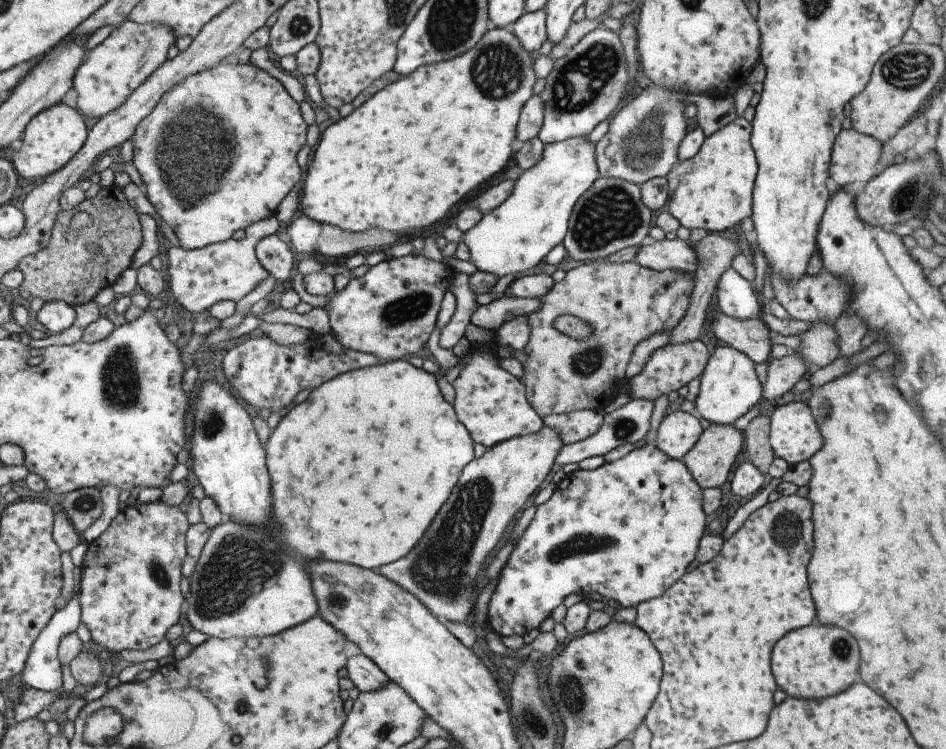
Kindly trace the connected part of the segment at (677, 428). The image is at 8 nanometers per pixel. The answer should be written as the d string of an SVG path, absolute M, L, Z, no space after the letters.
M678 409L662 418L654 444L665 456L681 461L703 430L695 413Z

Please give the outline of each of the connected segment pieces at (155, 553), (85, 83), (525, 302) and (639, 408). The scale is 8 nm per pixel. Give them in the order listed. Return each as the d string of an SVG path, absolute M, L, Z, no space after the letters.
M161 499L152 503L137 503L135 506L128 506L124 511L118 513L117 518L113 520L111 526L107 530L94 540L88 543L88 551L85 562L81 569L81 581L80 581L80 603L81 603L81 616L82 622L86 625L91 634L91 638L98 646L103 646L108 649L109 652L123 652L123 650L145 650L145 648L151 648L155 644L159 644L171 626L180 623L182 619L181 612L183 612L183 594L181 594L181 577L182 566L186 561L188 555L187 537L190 531L191 525L187 520L187 514L185 508L177 505L167 504Z
M127 19L114 28L111 36L89 52L87 62L79 67L74 78L77 104L83 114L103 118L116 111L127 99L167 62L167 52L175 44L174 28L166 24L145 23Z
M502 296L489 304L478 306L471 315L471 324L479 328L496 330L505 320L507 313L514 316L528 315L540 307L538 298L511 298Z
M640 398L629 399L623 406L616 408L614 411L604 412L601 426L597 432L594 432L590 437L584 438L573 445L563 445L554 462L565 466L572 463L576 467L578 462L589 456L603 456L615 446L621 444L633 444L637 440L641 440L649 428L649 416L653 410L653 401Z

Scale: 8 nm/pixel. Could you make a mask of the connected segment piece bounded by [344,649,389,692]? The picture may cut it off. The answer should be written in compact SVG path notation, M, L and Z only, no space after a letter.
M351 649L347 657L347 666L344 668L349 680L359 691L374 691L389 682L384 672L381 672L371 659L363 653Z

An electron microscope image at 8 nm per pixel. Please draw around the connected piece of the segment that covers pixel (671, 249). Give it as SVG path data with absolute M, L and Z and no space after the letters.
M680 239L647 240L636 250L631 261L651 270L678 270L694 274L694 252L687 242Z

